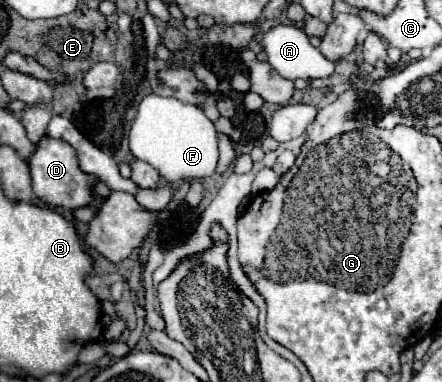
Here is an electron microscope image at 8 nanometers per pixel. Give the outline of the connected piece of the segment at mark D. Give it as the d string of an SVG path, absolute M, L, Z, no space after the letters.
M43 135L29 157L29 169L33 177L33 191L39 199L43 199L49 207L57 211L75 211L81 207L87 207L93 201L93 189L99 181L97 175L85 173L79 167L77 151L63 139L51 139L49 135Z

